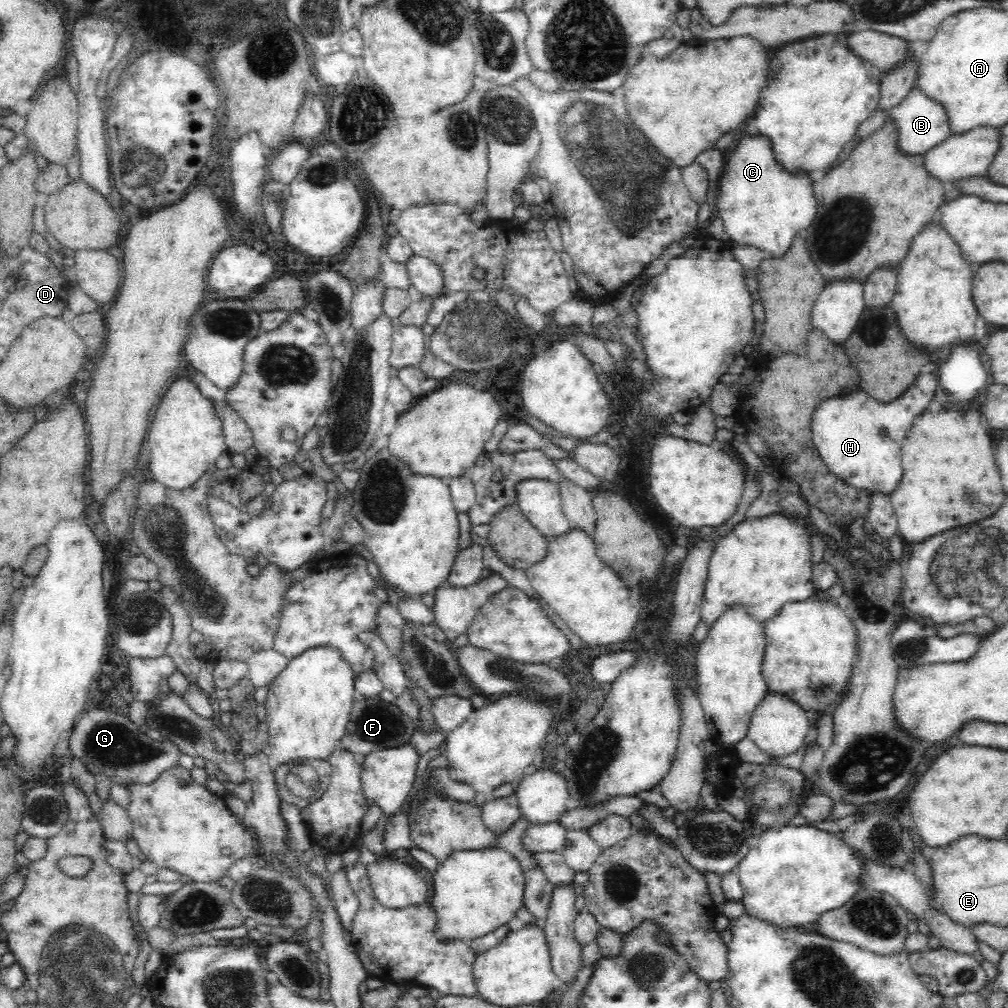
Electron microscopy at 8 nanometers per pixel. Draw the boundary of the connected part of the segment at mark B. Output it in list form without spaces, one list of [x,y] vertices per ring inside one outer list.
[[[917,72],[917,76],[915,77],[915,86],[906,95],[906,98],[897,106],[887,110],[888,117],[898,131],[897,150],[907,156],[923,155],[933,147],[938,147],[939,143],[944,142],[944,140],[947,140],[952,135],[949,131],[949,124],[947,124],[946,111],[944,111],[942,105],[930,101],[928,96],[920,93],[920,89],[918,89],[918,75],[919,72]]]

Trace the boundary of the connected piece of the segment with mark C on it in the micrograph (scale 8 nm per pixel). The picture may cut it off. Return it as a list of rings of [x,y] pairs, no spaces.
[[[740,137],[737,146],[726,153],[716,206],[730,240],[780,258],[788,252],[793,239],[812,224],[818,202],[808,172],[789,174],[775,162],[771,150],[766,137]]]

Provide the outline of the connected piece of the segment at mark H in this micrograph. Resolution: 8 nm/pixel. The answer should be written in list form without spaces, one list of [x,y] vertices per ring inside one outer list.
[[[920,373],[906,392],[890,403],[877,402],[859,387],[849,395],[832,396],[819,402],[814,408],[811,431],[814,447],[827,470],[847,486],[868,494],[894,492],[904,474],[900,466],[902,442],[912,422],[930,406],[937,382],[932,374]]]

